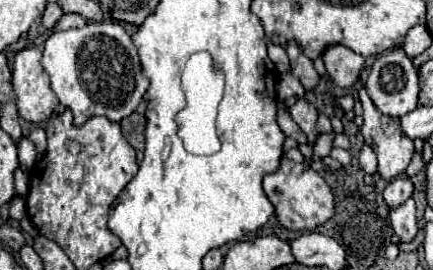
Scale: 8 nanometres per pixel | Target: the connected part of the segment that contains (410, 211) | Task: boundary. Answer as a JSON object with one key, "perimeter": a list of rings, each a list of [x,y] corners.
{"perimeter":[[[409,198],[407,202],[399,204],[395,210],[391,210],[391,226],[395,234],[401,238],[401,242],[409,242],[417,234],[417,218],[415,218],[415,200]]]}

